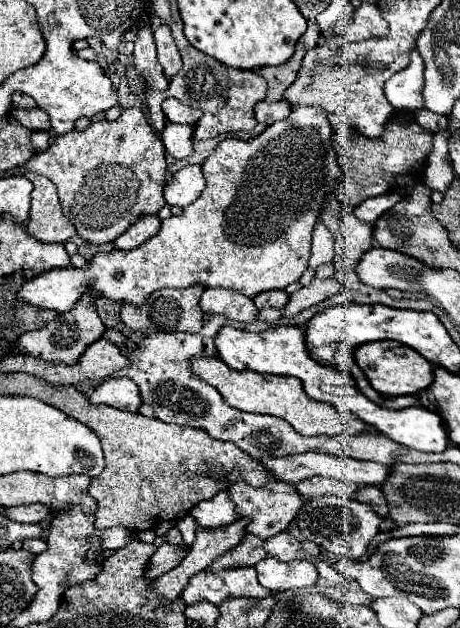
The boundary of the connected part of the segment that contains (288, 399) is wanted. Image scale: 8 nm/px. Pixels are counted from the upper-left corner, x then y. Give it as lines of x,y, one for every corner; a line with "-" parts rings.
193,357
191,371
203,379
205,383
213,385
225,399
227,405
247,411
247,413
265,413
265,415
275,415
285,419
291,427
295,427
297,433
301,435
361,435
363,431
369,429
367,423
357,419
357,415
347,413
347,411
337,411
327,403
313,401
305,395
303,383
295,377
277,377
277,375
261,375
253,371
233,371
229,369
221,359
213,357

